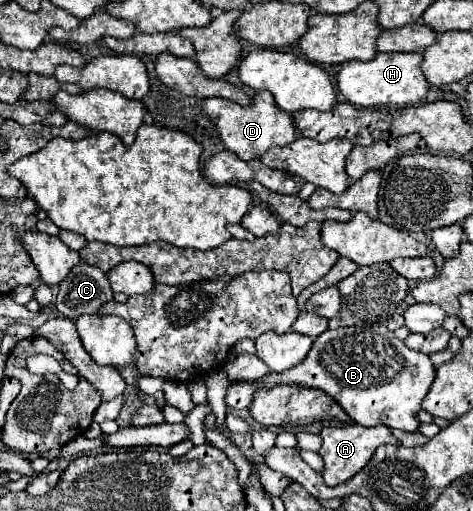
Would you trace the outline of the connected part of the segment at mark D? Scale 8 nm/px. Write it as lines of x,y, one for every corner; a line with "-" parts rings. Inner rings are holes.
257,92
253,96
251,106
239,106
237,102
225,100
225,98
205,98
203,110
217,124
217,130
221,134
225,148
235,152
243,160
261,158
265,150
273,146
287,146
297,140
297,128
293,122
293,114
281,112
281,108
275,104
273,94
269,92

